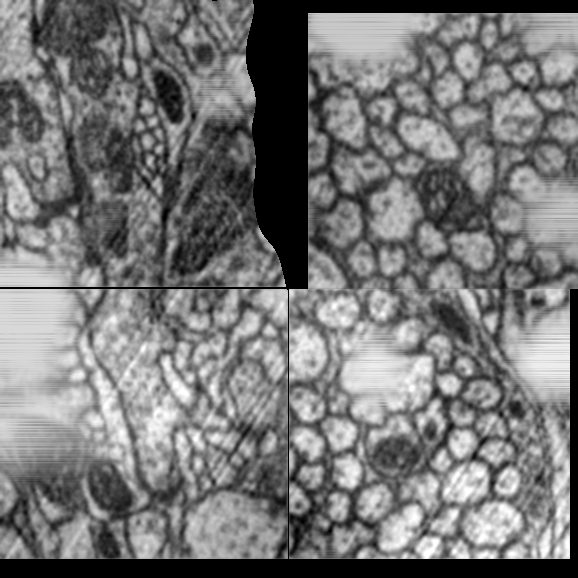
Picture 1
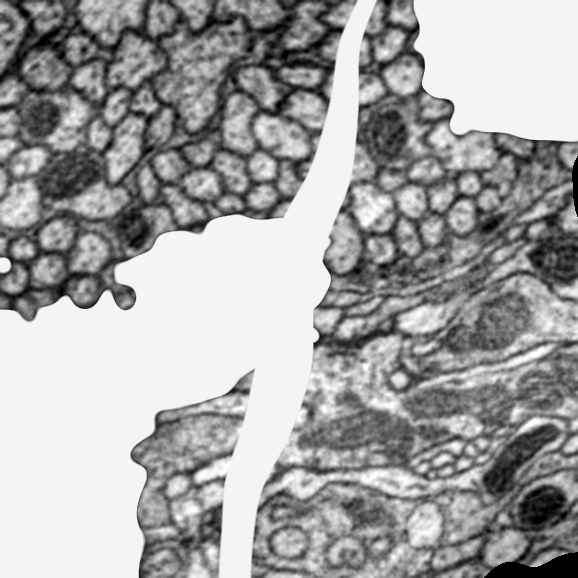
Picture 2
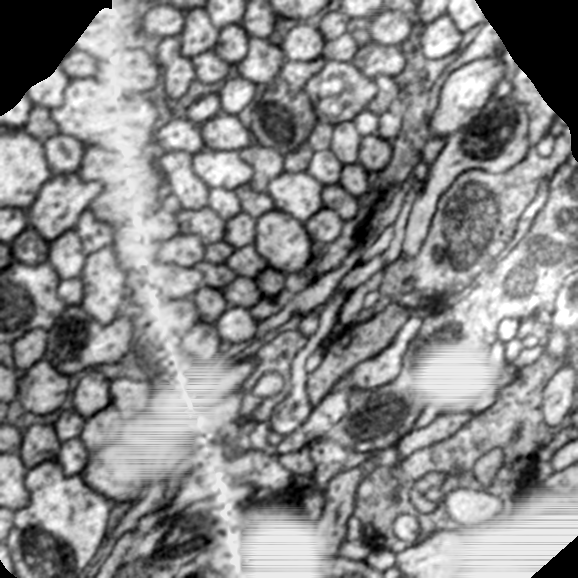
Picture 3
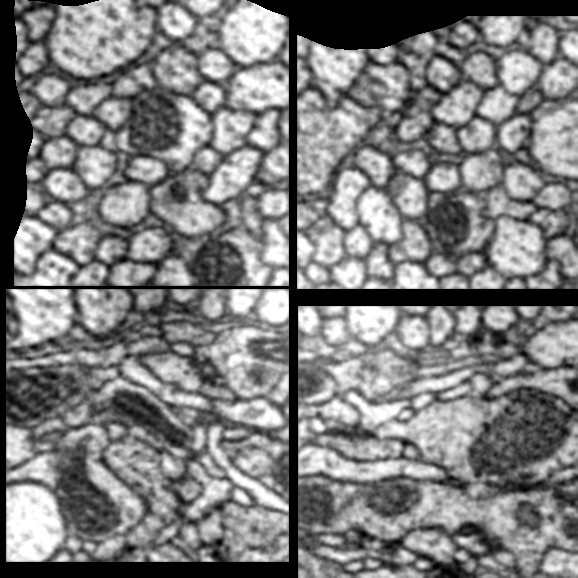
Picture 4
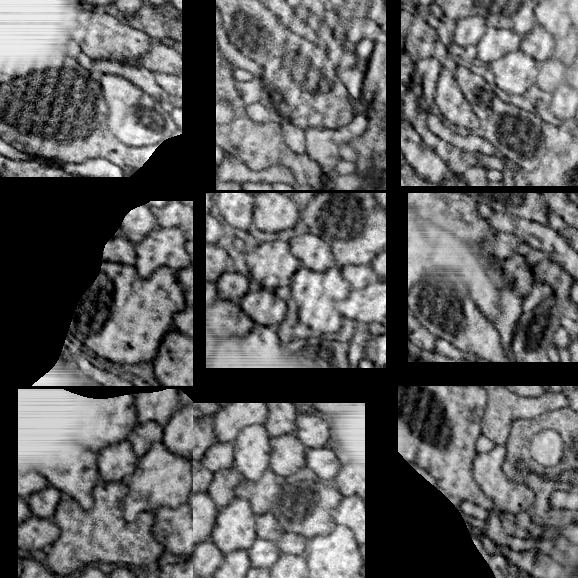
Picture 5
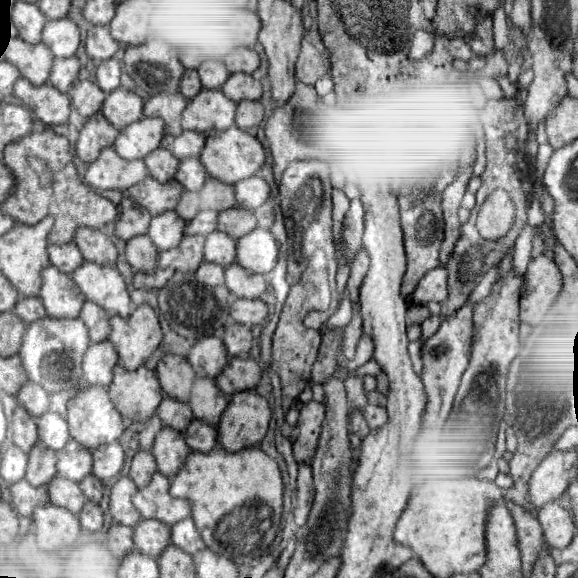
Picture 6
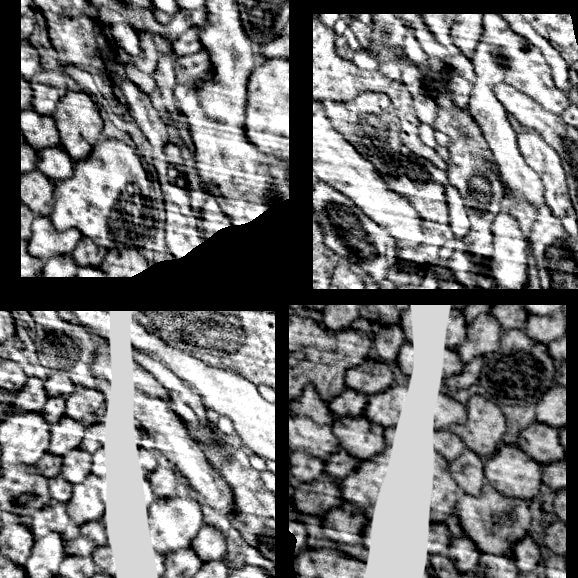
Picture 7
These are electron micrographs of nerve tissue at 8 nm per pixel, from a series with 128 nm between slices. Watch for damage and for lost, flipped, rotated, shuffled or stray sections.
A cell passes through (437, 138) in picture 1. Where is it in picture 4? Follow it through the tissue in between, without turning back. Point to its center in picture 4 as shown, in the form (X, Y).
(235, 173)

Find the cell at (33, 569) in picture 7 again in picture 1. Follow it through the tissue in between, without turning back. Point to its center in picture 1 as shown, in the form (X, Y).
(398, 530)

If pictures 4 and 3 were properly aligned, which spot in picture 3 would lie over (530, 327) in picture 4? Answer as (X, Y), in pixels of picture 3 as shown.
(400, 137)

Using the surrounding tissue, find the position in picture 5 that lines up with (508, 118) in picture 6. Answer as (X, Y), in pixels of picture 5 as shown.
(292, 162)

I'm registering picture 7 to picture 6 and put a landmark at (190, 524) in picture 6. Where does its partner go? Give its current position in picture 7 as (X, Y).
(92, 238)

